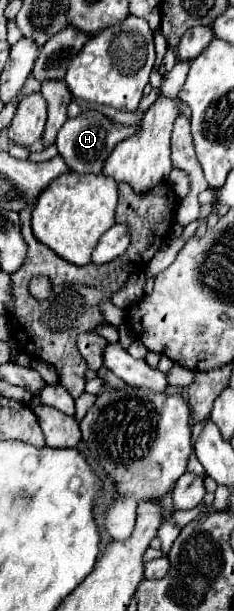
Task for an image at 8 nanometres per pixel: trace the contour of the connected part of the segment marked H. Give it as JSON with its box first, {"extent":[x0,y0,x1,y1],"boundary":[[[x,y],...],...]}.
{"extent":[55,110,137,174],"boundary":[[[87,110],[87,112],[81,112],[77,118],[69,118],[63,124],[63,128],[57,134],[55,146],[73,172],[99,174],[103,170],[105,158],[111,154],[115,144],[133,136],[135,130],[137,130],[137,126],[123,126],[123,124],[111,122],[107,116],[103,116],[97,110]]]}

